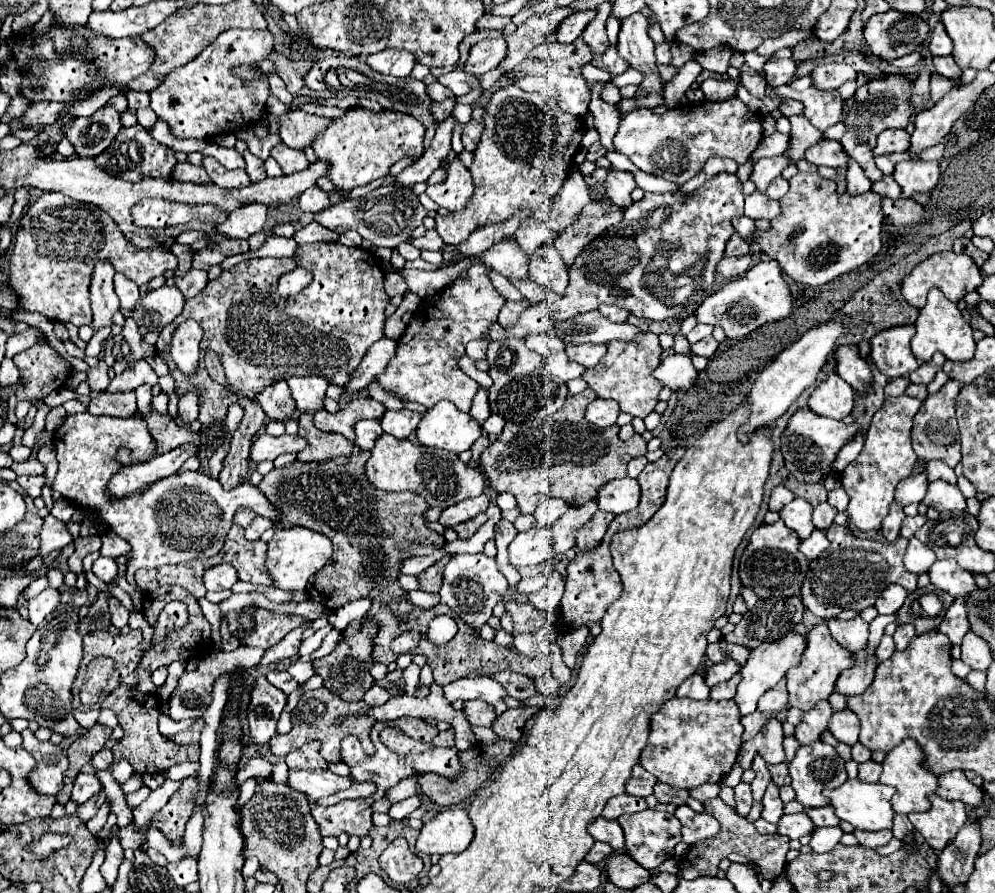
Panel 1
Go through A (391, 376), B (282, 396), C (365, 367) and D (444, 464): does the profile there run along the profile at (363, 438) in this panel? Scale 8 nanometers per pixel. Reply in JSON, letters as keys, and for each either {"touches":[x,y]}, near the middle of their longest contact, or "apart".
{"A":"apart","B":"apart","C":"apart","D":{"touches":[376,439]}}

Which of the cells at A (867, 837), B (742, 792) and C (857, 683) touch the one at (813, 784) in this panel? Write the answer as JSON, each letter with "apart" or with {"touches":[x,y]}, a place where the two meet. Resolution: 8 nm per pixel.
{"A":"apart","B":"apart","C":"apart"}

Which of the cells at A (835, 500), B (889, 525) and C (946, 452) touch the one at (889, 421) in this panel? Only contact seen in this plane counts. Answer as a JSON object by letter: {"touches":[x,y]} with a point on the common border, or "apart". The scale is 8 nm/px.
{"A":{"touches":[847,495]},"B":{"touches":[887,514]},"C":{"touches":[910,432]}}

